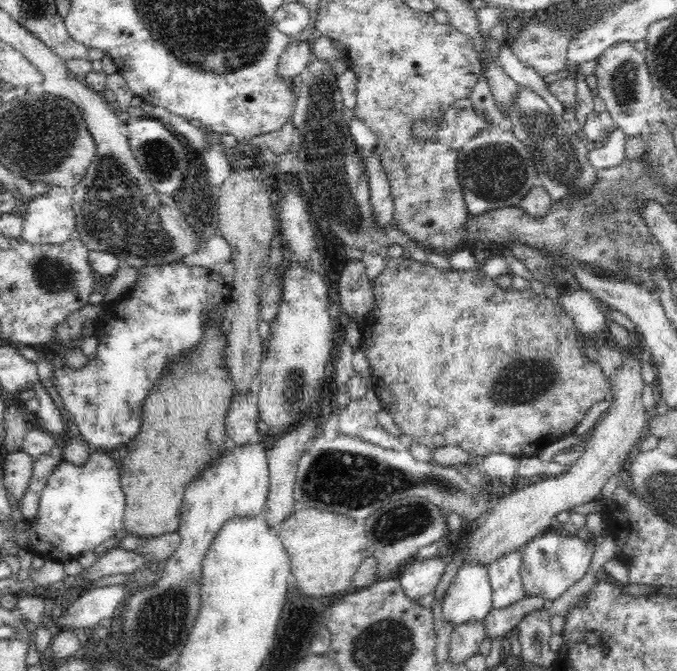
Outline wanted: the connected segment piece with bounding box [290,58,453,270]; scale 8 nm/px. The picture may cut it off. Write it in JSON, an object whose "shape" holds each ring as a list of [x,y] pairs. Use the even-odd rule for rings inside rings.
{"shape":[[[312,58],[302,76],[303,82],[298,89],[298,100],[292,116],[296,128],[296,144],[300,140],[300,146],[298,162],[292,166],[290,174],[294,180],[300,182],[304,202],[308,202],[312,216],[326,220],[330,230],[338,234],[340,241],[350,248],[362,249],[366,254],[380,254],[384,257],[388,246],[397,244],[420,263],[430,263],[441,269],[453,269],[444,253],[428,250],[424,245],[411,240],[398,229],[398,225],[390,222],[387,226],[380,227],[376,223],[370,203],[366,162],[350,133],[350,121],[344,116],[345,106],[336,81],[336,73],[326,59]]]}

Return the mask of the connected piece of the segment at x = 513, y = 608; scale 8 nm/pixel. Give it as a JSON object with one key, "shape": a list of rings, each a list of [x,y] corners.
{"shape":[[[526,595],[506,608],[493,608],[482,620],[486,636],[491,639],[503,637],[507,632],[517,627],[528,612],[544,607],[544,601],[544,598],[540,596]]]}

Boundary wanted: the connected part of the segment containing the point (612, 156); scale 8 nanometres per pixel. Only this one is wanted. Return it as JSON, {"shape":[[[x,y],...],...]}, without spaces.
{"shape":[[[618,128],[608,131],[599,145],[589,150],[588,159],[596,170],[604,170],[620,166],[625,161],[625,134]]]}

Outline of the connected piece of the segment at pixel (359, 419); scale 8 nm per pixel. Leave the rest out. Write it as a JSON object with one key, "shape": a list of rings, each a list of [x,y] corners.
{"shape":[[[369,388],[364,398],[351,400],[338,410],[336,415],[340,428],[336,428],[336,436],[344,434],[385,449],[401,449],[399,438],[388,434],[388,430],[376,421],[376,414],[382,409],[382,401],[375,389]]]}

